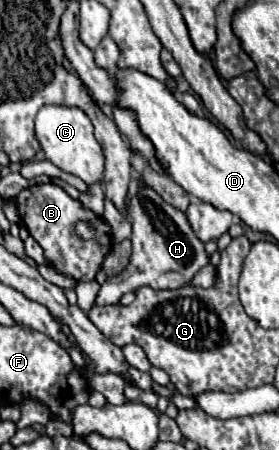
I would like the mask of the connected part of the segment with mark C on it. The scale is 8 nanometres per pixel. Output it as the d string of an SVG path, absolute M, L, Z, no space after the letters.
M44 105L36 115L36 137L46 153L46 159L64 173L80 177L86 185L104 179L104 153L94 137L94 127L88 115L76 107Z

